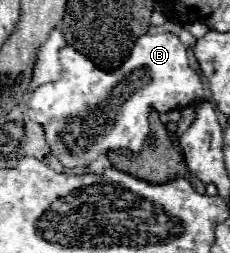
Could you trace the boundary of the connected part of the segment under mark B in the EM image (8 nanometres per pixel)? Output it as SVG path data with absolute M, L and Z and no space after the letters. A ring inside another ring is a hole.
M170 32L140 36L130 58L114 72L100 70L70 46L60 50L60 60L64 68L62 80L38 86L32 92L28 116L44 126L52 154L70 170L88 168L92 160L108 150L128 148L140 152L150 134L150 106L164 114L190 106L202 100L204 94L204 84L198 72L190 68L186 48Z

